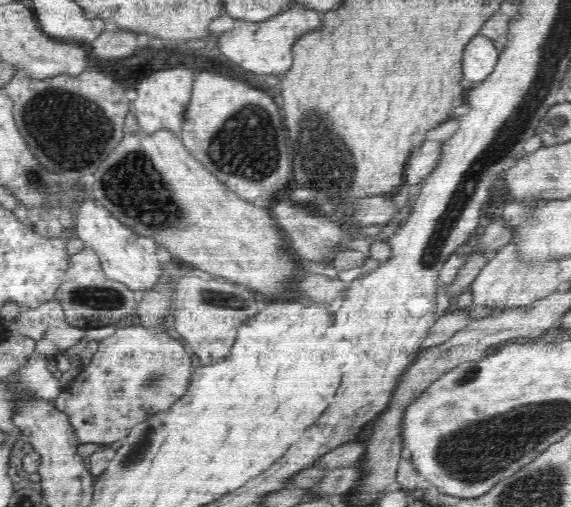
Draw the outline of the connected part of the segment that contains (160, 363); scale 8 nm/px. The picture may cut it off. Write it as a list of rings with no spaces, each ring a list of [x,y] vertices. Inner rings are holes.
[[[130,324],[99,341],[90,364],[65,388],[65,393],[58,394],[54,405],[68,415],[78,442],[109,446],[128,436],[148,416],[168,410],[184,396],[190,376],[190,354],[180,339],[152,327]]]

